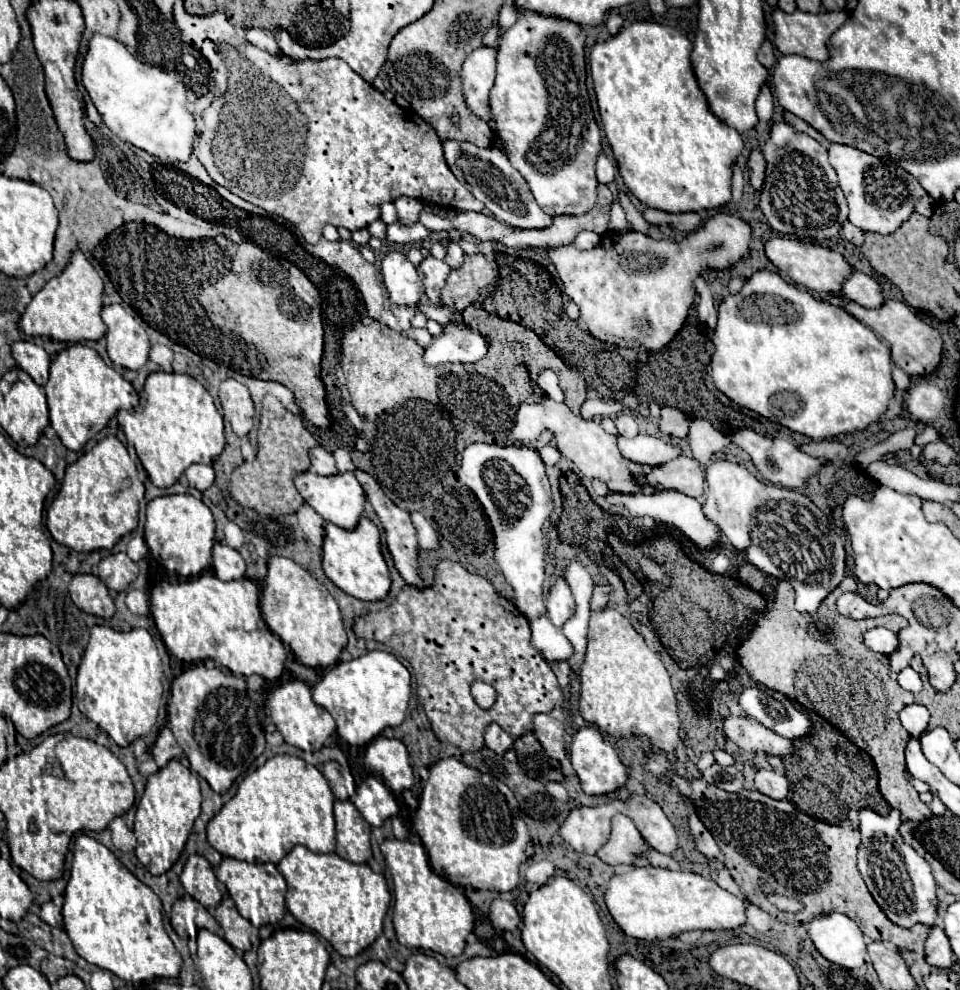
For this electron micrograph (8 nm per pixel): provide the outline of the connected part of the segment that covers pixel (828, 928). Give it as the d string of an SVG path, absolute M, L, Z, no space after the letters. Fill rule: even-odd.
M817 915L807 925L807 931L817 951L831 963L845 969L857 969L865 963L867 949L863 933L847 915Z

